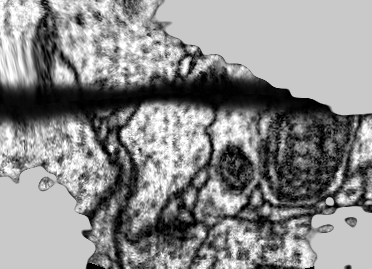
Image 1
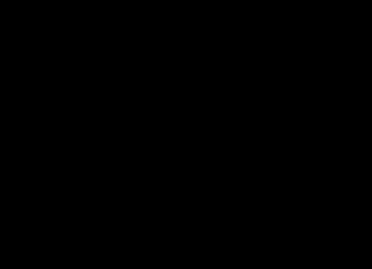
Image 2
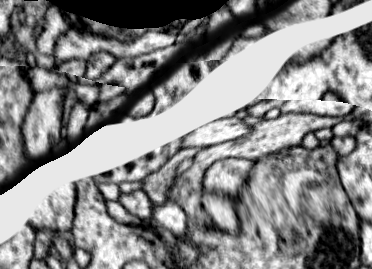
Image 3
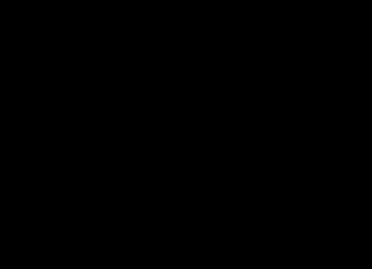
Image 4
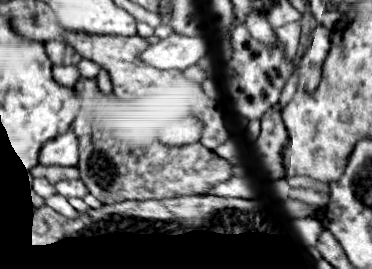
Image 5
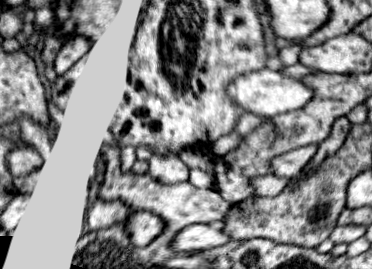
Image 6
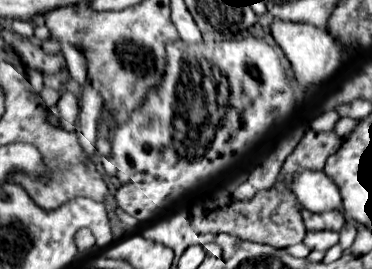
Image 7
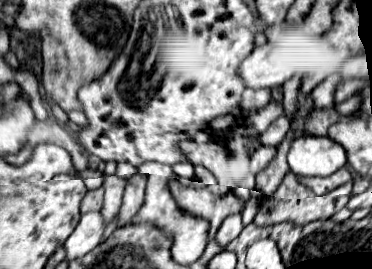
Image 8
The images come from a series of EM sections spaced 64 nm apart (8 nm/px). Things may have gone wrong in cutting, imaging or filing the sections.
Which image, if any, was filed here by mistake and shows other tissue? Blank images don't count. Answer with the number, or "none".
1

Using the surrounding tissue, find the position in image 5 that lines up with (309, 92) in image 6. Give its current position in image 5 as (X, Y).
(125, 54)

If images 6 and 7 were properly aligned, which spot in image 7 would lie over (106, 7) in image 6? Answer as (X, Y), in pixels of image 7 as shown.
(126, 57)

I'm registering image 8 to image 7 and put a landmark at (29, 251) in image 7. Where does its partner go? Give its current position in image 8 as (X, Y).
(29, 197)

